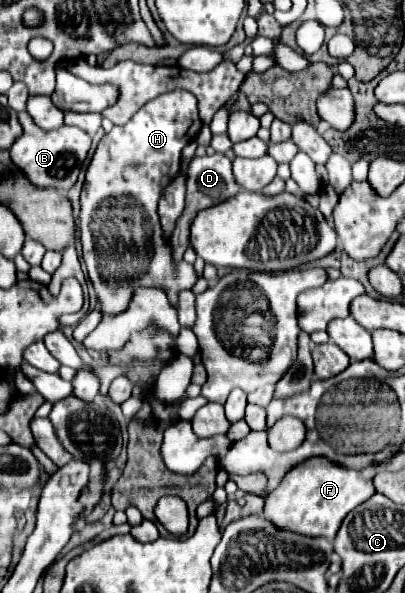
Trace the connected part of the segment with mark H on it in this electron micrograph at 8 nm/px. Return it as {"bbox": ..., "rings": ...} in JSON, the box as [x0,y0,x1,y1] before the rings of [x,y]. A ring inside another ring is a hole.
{"bbox":[80,90,202,314],"rings":[[[172,90],[144,104],[128,124],[114,126],[112,132],[108,132],[100,140],[92,156],[92,162],[86,170],[86,182],[80,194],[80,204],[82,204],[80,240],[84,248],[84,262],[88,268],[88,276],[96,288],[98,304],[104,314],[124,312],[128,308],[128,302],[132,300],[132,290],[138,286],[164,288],[172,306],[176,306],[178,292],[192,288],[196,284],[198,274],[192,264],[172,262],[172,248],[166,240],[160,238],[162,228],[160,228],[156,208],[158,208],[160,192],[180,172],[182,148],[198,136],[200,128],[202,128],[202,122],[198,118],[194,94],[186,90]]]}

